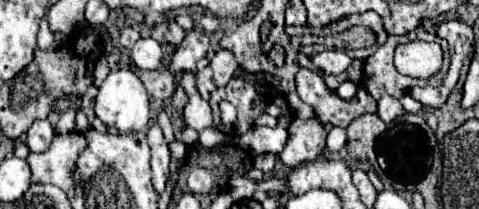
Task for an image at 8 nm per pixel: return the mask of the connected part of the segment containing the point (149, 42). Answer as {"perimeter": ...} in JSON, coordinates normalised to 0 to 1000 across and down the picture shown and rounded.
{"perimeter":[[[290,187],[278,234],[269,244],[273,282],[282,292],[282,311],[299,340],[319,340],[336,311],[336,215],[324,187]]]}

